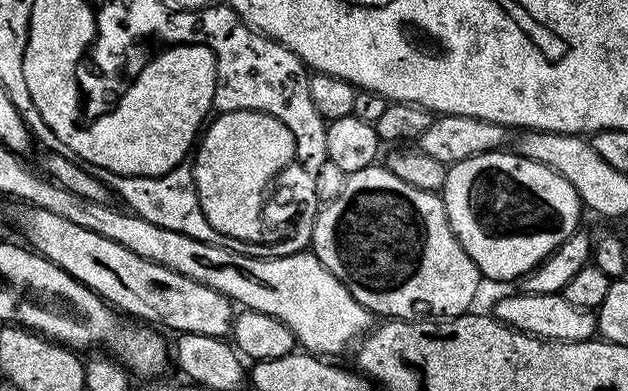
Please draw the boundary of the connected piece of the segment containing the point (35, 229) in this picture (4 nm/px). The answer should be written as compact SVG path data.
M31 206L21 209L20 232L29 240L31 251L44 256L51 264L57 264L127 317L161 329L173 328L176 334L193 332L221 338L229 335L234 304L218 294L218 290L210 290L210 286L202 286L202 282L166 270L166 266L146 262L146 258L130 254L126 246L118 246L118 242L110 242L110 238L102 238L102 234L94 234L94 230L86 230L59 214L50 214L50 210Z

